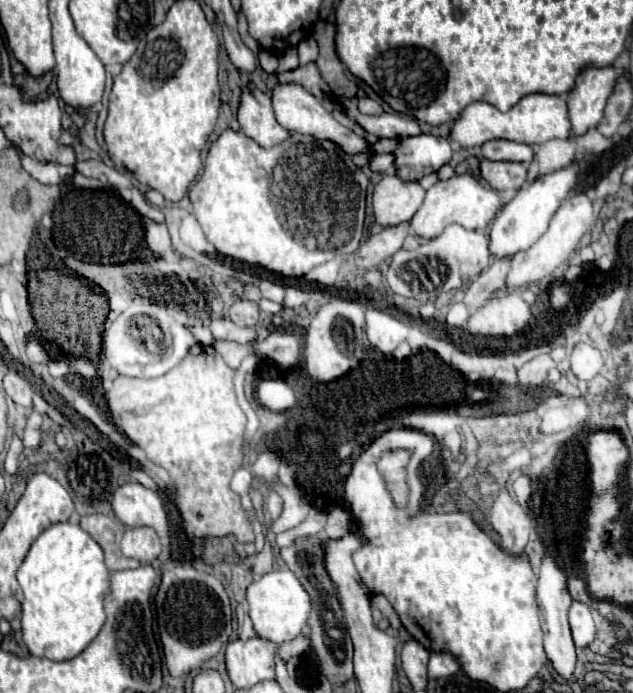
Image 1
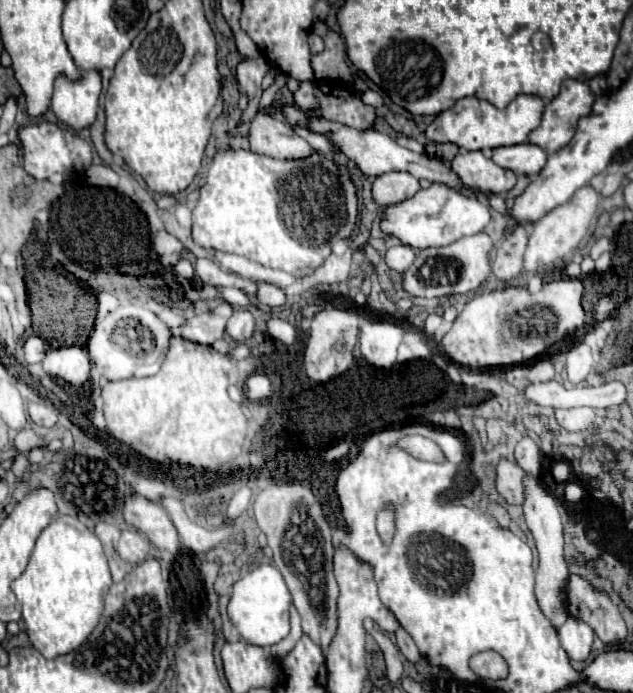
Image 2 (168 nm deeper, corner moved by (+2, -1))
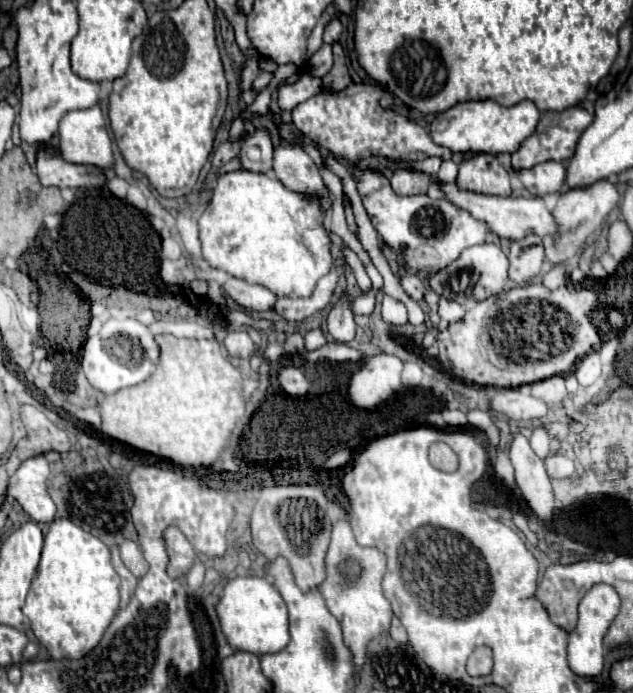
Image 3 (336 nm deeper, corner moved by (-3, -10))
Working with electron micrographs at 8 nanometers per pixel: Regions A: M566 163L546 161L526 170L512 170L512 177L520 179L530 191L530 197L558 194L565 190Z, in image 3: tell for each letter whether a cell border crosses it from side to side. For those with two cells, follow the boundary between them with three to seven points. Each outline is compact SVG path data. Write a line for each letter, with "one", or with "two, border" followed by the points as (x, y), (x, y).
A: one

